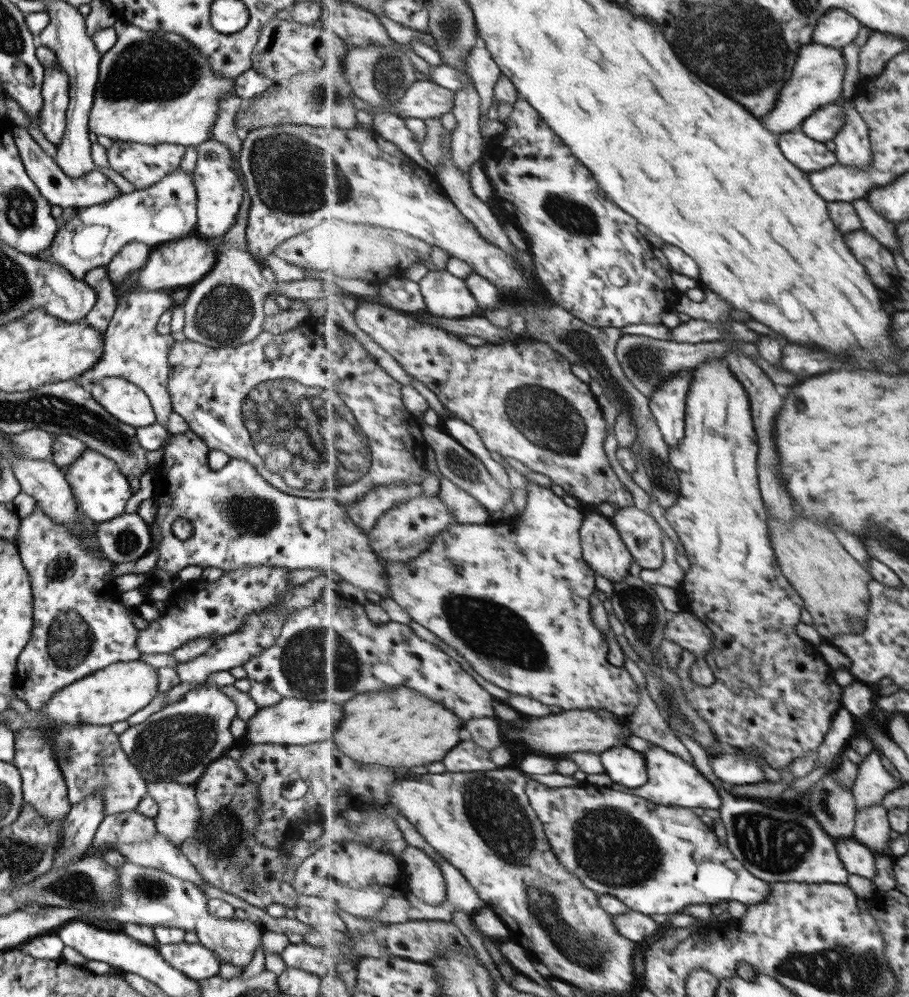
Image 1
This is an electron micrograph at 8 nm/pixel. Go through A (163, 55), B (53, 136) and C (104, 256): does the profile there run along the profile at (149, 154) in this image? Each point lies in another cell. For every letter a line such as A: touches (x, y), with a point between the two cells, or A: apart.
A: touches (148, 144)
B: apart
C: touches (158, 180)

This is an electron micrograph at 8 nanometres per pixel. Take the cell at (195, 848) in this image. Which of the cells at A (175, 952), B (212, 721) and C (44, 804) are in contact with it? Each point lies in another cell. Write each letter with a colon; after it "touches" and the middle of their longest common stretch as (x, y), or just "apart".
A: apart
B: touches (206, 765)
C: apart

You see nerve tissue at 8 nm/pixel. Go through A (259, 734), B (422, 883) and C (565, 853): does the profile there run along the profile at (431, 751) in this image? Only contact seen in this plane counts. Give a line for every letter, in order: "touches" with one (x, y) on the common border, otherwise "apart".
A: touches (339, 727)
B: apart
C: apart

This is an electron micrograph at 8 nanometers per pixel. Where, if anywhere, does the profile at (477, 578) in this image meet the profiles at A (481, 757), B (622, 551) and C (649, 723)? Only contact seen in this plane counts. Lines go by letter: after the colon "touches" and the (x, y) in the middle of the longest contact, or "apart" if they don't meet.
A: apart
B: touches (581, 544)
C: touches (636, 685)

